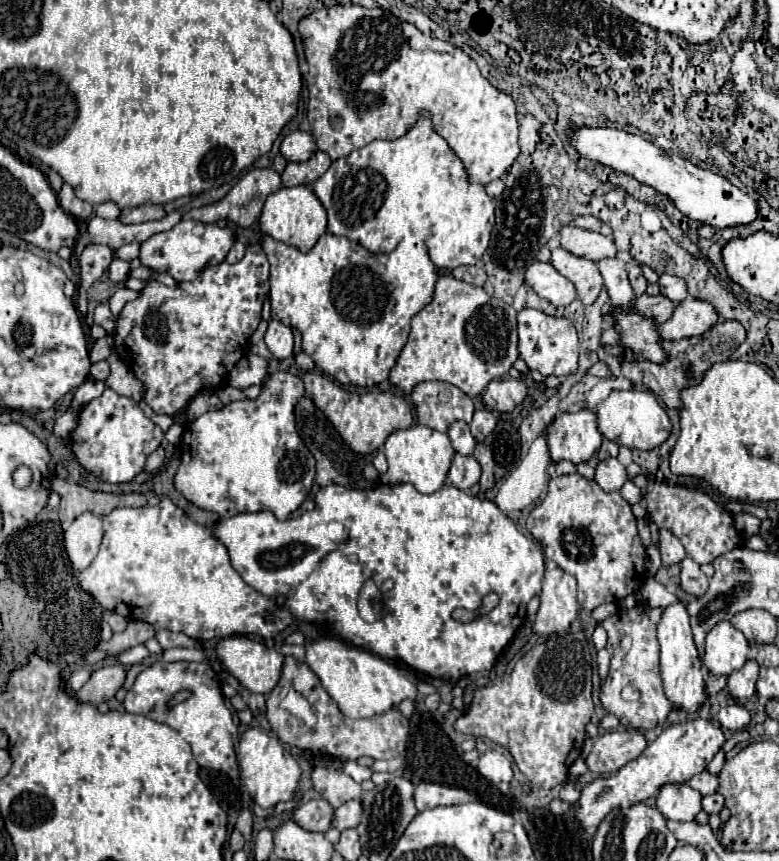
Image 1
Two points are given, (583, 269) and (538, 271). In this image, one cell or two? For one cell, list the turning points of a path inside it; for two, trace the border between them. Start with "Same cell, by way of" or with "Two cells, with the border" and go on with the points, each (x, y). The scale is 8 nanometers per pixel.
Two cells, with the border (550, 262), (559, 274), (573, 282), (576, 297)

